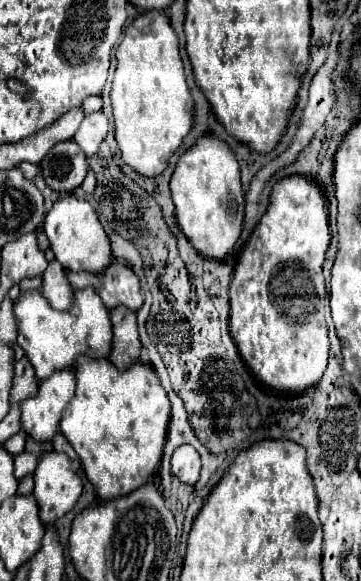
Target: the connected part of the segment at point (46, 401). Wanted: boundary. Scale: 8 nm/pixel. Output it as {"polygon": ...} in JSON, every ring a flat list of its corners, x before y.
{"polygon":[[58,370,40,382,38,394,22,402,22,428,36,442,48,442,60,432,60,420,74,396,76,378,72,370]]}

